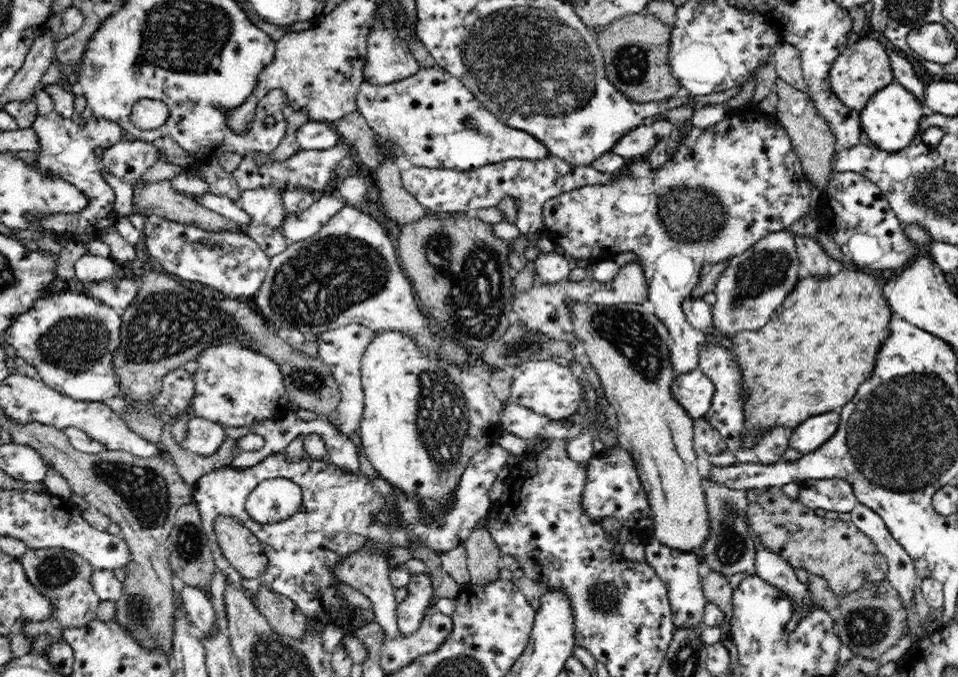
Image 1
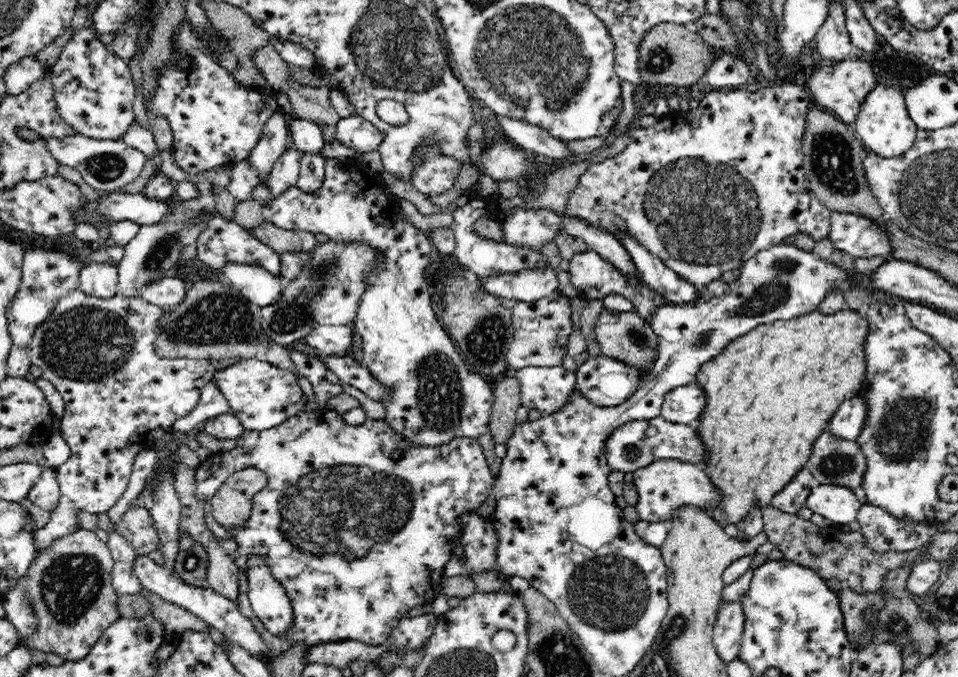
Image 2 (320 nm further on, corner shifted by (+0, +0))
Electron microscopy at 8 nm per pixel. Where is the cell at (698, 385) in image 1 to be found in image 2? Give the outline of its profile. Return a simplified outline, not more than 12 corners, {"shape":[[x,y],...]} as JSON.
{"shape":[[693,382],[667,392],[659,415],[688,424],[700,418],[705,392]]}

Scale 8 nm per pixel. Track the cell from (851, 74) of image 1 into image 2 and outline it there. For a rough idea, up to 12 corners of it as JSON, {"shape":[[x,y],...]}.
{"shape":[[846,57],[813,73],[820,108],[855,122],[878,83],[868,60]]}

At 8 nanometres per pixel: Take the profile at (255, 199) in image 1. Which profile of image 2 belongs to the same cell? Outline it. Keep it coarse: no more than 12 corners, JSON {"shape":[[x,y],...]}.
{"shape":[[298,149],[285,150],[264,182],[278,199],[297,184],[300,173]]}

